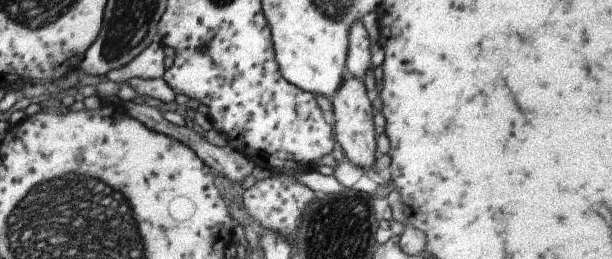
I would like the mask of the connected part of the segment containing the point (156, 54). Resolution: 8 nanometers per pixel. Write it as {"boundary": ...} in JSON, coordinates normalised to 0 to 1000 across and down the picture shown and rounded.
{"boundary":[[[253,154],[211,247],[196,266],[180,270],[172,297],[193,324],[212,301],[263,305],[270,286],[266,185],[268,174],[260,154]]]}

